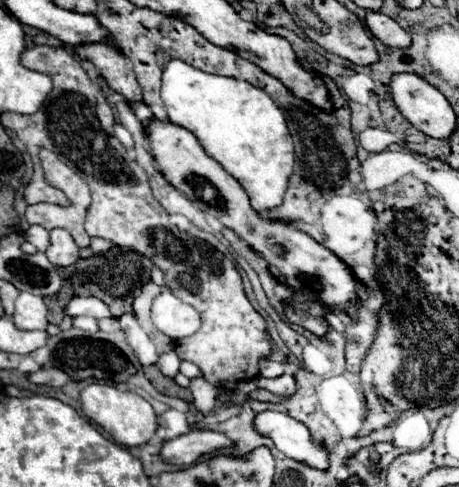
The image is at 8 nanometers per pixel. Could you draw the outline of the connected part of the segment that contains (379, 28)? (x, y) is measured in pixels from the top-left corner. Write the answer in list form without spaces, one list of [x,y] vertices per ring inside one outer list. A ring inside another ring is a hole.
[[[368,11],[366,15],[366,25],[370,33],[380,39],[384,45],[394,47],[394,49],[406,49],[412,45],[412,35],[404,31],[394,19],[386,17],[384,13],[378,11]]]

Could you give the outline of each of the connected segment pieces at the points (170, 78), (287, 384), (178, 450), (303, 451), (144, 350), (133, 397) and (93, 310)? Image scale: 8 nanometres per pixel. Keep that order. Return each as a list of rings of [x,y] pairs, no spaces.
[[[172,59],[164,69],[160,95],[168,119],[196,135],[204,151],[244,187],[254,211],[262,213],[282,203],[296,160],[294,141],[282,111],[262,89],[246,81],[198,71],[184,61]]]
[[[288,373],[280,375],[280,377],[276,377],[276,379],[256,377],[256,379],[254,379],[254,383],[256,383],[256,387],[266,389],[266,391],[270,391],[270,393],[278,395],[278,397],[290,397],[290,395],[294,395],[294,391],[296,391],[294,377],[292,377],[292,375],[288,375]]]
[[[192,429],[180,437],[164,441],[160,447],[160,459],[170,465],[194,465],[200,455],[228,445],[232,445],[232,441],[222,433],[210,429]]]
[[[264,411],[256,417],[254,425],[262,435],[272,437],[272,441],[284,455],[312,465],[316,469],[328,467],[328,453],[322,445],[310,439],[310,431],[300,421],[284,413]]]
[[[132,315],[120,317],[120,329],[124,331],[128,345],[132,347],[134,355],[138,357],[138,361],[142,365],[154,365],[158,361],[158,353],[156,353],[152,341],[148,339],[144,329],[138,325],[138,321]]]
[[[88,385],[80,393],[80,403],[82,403],[84,415],[90,421],[98,423],[122,447],[144,445],[154,437],[158,429],[158,417],[152,405],[146,399],[142,399],[138,393],[124,391],[112,385]]]
[[[72,297],[64,307],[64,313],[70,317],[90,315],[90,317],[112,317],[106,303],[96,297]]]

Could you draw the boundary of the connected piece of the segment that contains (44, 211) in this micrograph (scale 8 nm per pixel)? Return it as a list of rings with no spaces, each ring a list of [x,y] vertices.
[[[88,193],[74,195],[70,207],[60,207],[60,205],[48,205],[48,203],[38,203],[30,205],[26,209],[26,221],[30,225],[42,225],[48,231],[54,227],[66,229],[78,247],[88,247],[90,245],[90,235],[84,231],[84,215],[88,207]]]

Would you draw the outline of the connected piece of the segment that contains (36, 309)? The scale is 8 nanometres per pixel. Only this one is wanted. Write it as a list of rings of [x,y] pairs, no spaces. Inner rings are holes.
[[[24,291],[16,299],[16,309],[12,319],[18,329],[46,329],[48,319],[46,319],[44,299],[40,295],[32,295]]]

